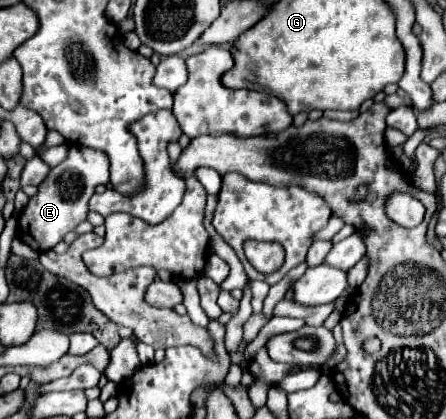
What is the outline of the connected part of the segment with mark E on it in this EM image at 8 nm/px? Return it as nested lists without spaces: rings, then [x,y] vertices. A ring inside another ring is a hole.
[[[71,147],[65,163],[51,169],[49,177],[39,185],[37,193],[29,199],[27,207],[19,213],[17,219],[17,237],[27,243],[33,251],[49,251],[63,237],[73,231],[79,223],[87,219],[89,199],[97,185],[109,183],[109,159],[105,153],[87,149],[87,147]]]

